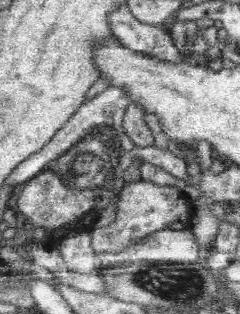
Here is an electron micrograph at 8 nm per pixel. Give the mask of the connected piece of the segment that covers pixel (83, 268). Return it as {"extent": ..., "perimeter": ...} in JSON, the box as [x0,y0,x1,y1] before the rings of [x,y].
{"extent":[59,232,100,274],"perimeter":[[[73,232],[59,242],[59,249],[67,268],[79,274],[100,272],[98,256],[92,246],[92,232]]]}

